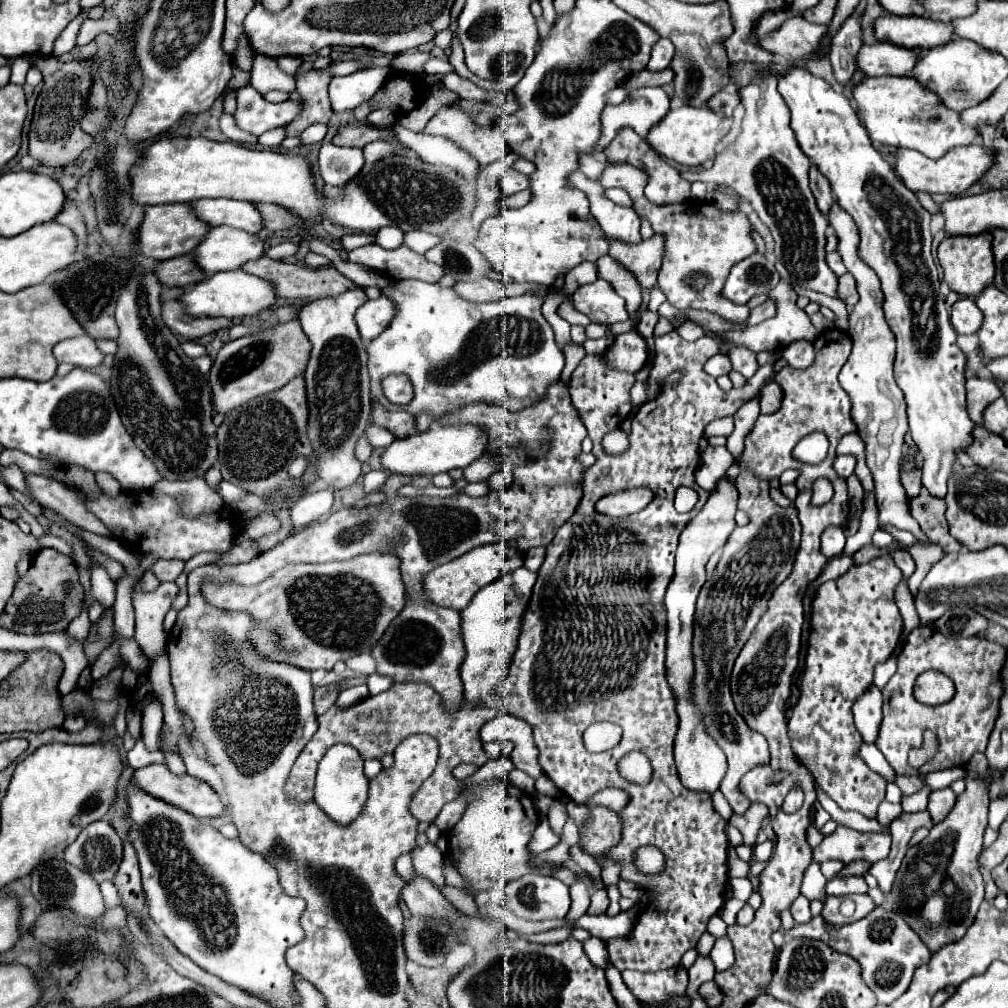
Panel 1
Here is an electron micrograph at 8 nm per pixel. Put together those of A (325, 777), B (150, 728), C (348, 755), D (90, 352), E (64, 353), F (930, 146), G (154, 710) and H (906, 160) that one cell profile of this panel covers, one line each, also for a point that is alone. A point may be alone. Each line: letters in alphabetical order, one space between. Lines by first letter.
A C
B G
D E
F
H

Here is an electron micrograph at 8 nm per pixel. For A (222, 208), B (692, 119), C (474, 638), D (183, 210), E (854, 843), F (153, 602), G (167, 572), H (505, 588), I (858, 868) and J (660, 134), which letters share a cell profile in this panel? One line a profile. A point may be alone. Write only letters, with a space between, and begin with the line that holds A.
A
B J
C H
D
E
F
G
I

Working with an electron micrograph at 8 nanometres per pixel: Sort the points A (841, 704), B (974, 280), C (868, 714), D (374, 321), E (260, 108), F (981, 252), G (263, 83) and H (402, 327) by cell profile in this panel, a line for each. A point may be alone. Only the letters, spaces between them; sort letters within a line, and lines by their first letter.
A
B F
C
D
E
G
H

